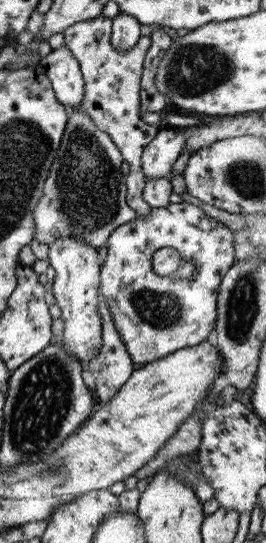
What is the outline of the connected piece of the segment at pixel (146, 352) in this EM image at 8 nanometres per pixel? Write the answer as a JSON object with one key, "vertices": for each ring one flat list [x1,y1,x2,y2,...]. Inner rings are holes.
{"vertices":[[168,203,166,206,151,208,146,218,134,218,118,226,105,242,106,254,99,268,99,296,104,298,113,327,132,363,144,365,158,360,175,350,194,346,200,341,212,338,216,316,216,295,221,277,233,264,233,238,230,230,214,218,190,203],[172,247,179,252,182,260,189,260,195,266,195,273,189,279,171,281,172,277,157,275,151,267,151,256,155,250]]}

